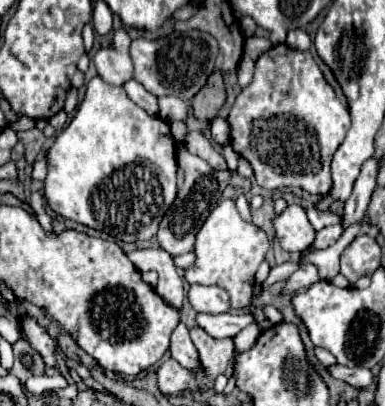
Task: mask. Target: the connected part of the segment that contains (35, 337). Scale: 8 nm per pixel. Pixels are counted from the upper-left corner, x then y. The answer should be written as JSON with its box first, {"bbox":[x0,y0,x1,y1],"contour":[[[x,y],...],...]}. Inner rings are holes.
{"bbox":[22,317,58,369],"contour":[[[24,317],[22,327],[24,327],[24,333],[26,333],[26,339],[30,341],[32,349],[42,357],[44,365],[50,367],[50,369],[56,369],[58,367],[56,357],[54,357],[56,341],[50,337],[48,329],[42,327],[34,317]]]}

